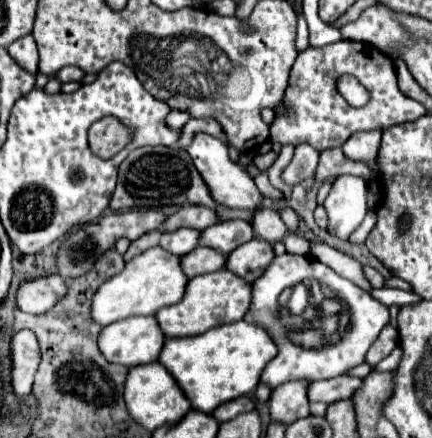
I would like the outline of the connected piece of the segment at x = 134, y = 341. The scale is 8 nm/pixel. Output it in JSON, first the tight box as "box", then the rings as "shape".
{"box":[100,316,166,366],"shape":[[[142,316],[142,318],[130,318],[130,320],[120,320],[118,324],[110,324],[100,332],[100,350],[106,360],[124,364],[124,366],[138,366],[138,364],[148,364],[156,362],[160,356],[160,350],[164,346],[166,336],[162,336],[162,328],[158,328],[158,320],[154,316]]]}

